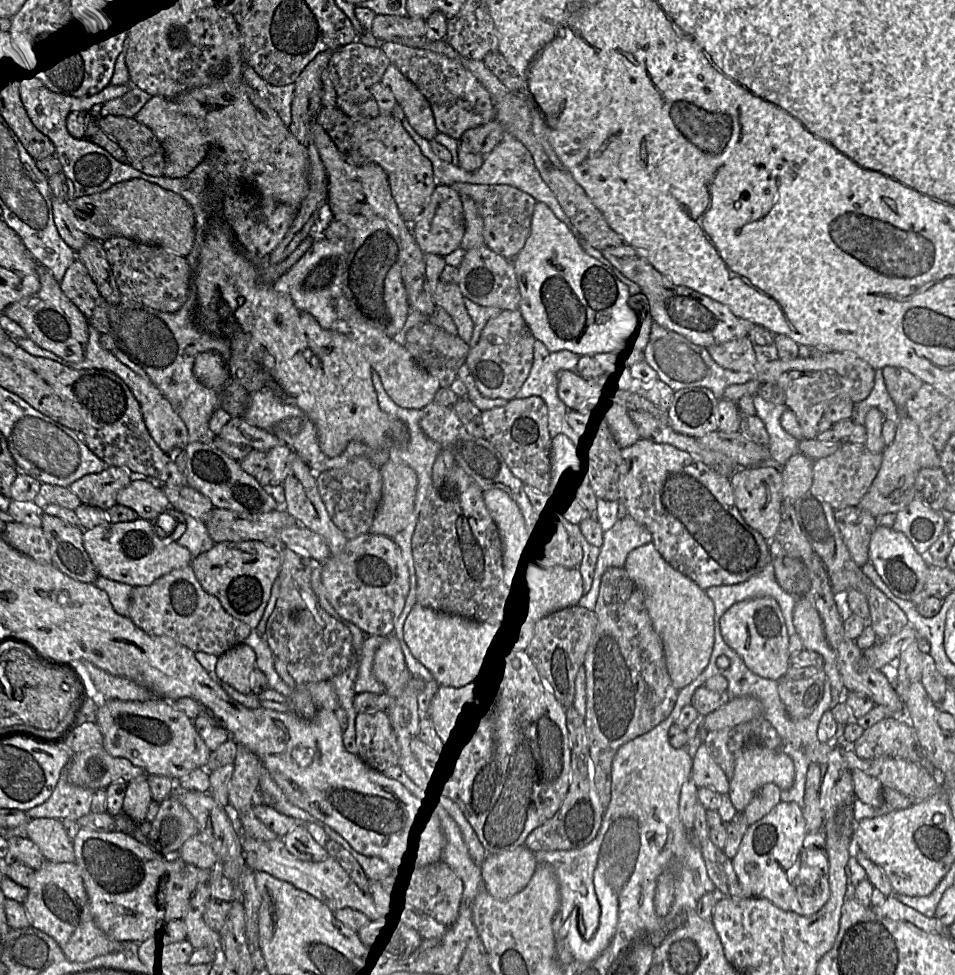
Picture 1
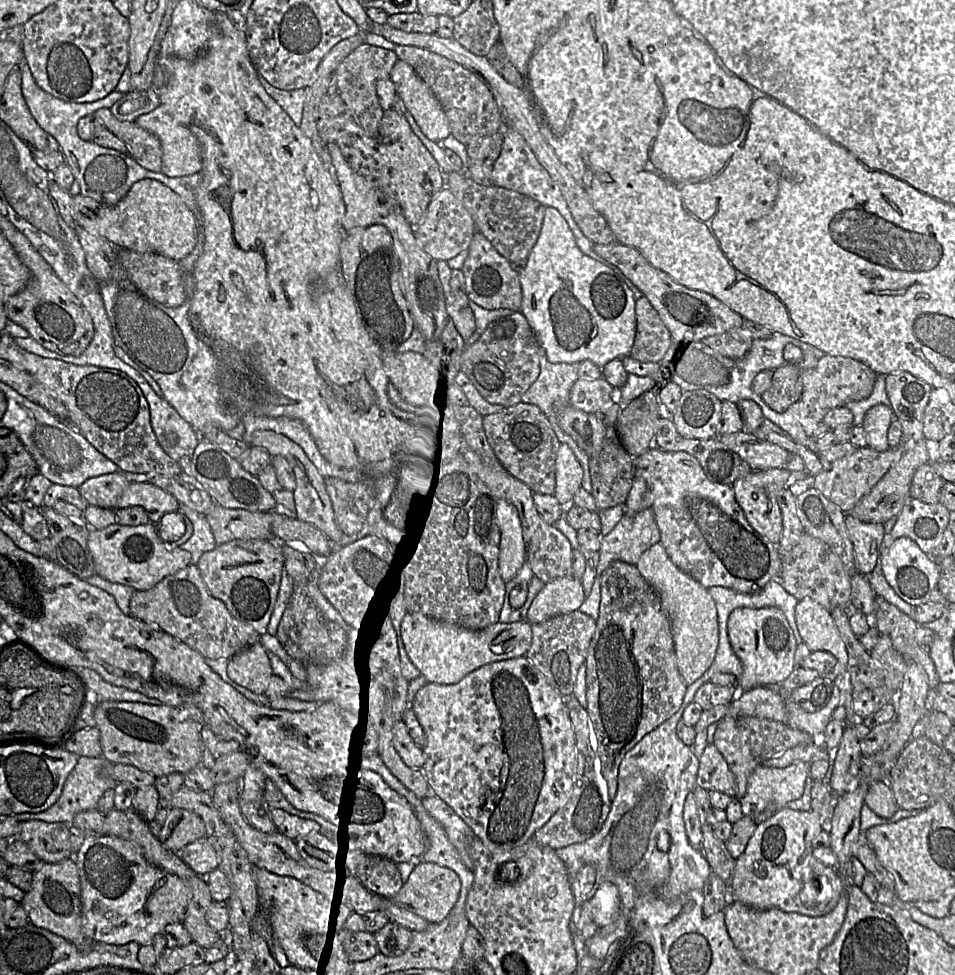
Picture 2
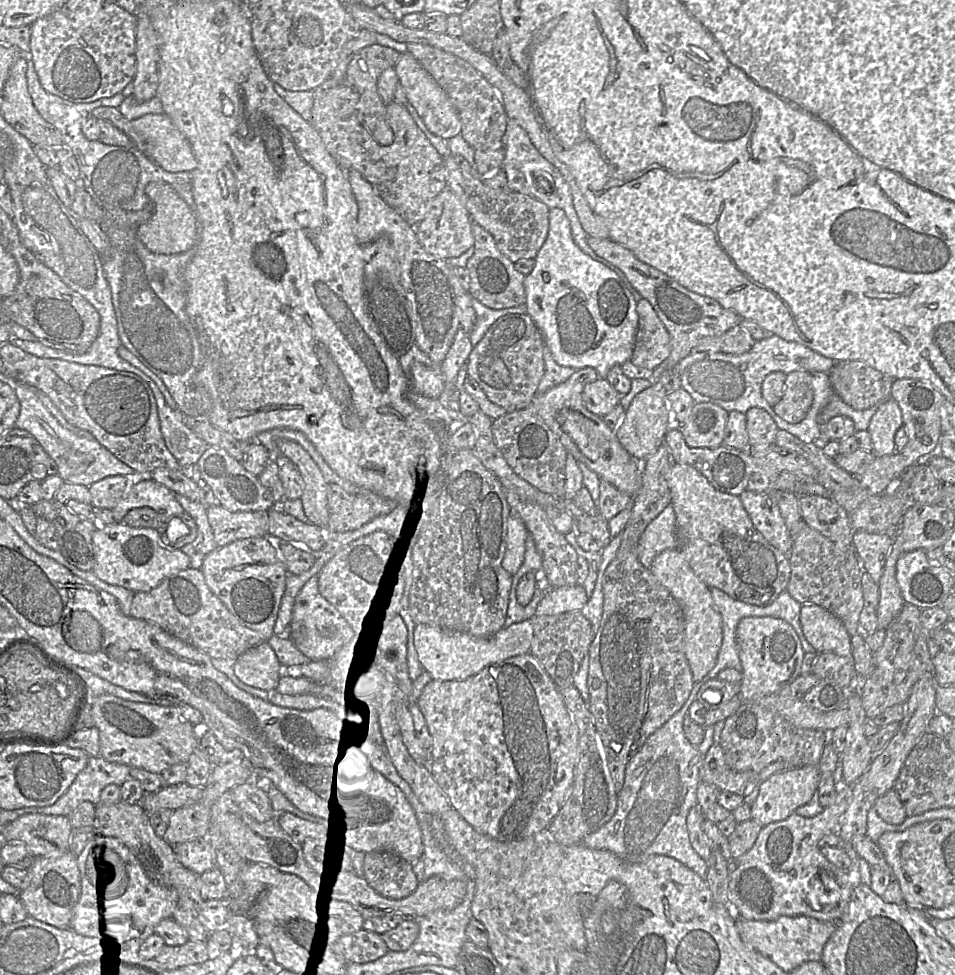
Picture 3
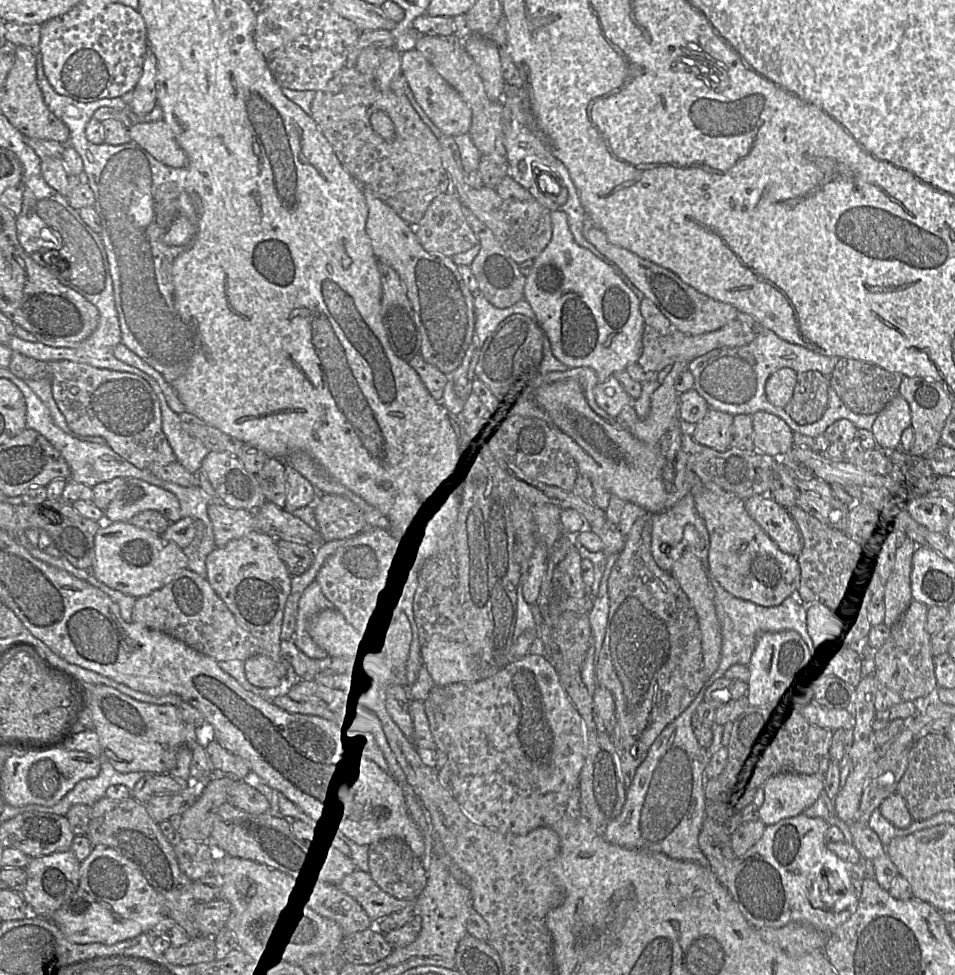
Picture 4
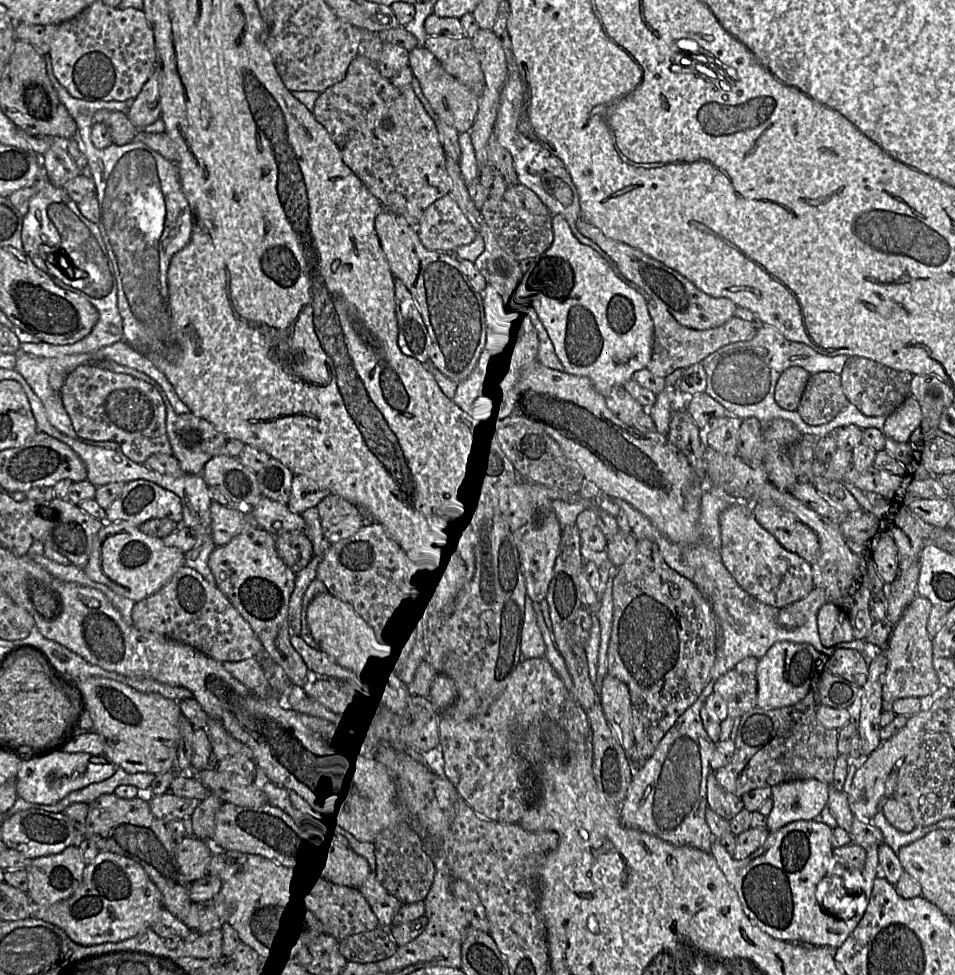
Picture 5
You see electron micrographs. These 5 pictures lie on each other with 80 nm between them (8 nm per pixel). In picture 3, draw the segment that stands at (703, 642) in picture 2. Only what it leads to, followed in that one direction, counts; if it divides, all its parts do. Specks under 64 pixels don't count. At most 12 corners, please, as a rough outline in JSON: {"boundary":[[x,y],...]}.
{"boundary":[[683,552],[649,567],[679,602],[695,682],[715,666],[722,617]]}

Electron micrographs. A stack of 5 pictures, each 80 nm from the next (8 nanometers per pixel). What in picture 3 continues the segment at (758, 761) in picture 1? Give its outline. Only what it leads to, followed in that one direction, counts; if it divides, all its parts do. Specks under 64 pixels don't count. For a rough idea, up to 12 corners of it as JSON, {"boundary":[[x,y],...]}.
{"boundary":[[816,766],[775,773],[758,786],[751,817],[762,827],[811,801]]}

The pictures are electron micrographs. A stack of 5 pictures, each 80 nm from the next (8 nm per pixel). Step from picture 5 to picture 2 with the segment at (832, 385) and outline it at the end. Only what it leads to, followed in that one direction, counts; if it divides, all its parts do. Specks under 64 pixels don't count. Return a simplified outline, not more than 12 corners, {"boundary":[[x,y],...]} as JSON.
{"boundary":[[800,366],[774,370],[761,397],[771,409],[785,412],[801,398]]}

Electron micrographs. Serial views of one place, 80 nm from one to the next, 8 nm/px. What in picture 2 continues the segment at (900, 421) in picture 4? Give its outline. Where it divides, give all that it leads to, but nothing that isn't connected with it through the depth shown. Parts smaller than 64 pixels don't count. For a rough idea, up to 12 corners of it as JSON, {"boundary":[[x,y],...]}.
{"boundary":[[877,404],[861,426],[868,447],[890,448],[887,433],[894,418],[891,406]]}

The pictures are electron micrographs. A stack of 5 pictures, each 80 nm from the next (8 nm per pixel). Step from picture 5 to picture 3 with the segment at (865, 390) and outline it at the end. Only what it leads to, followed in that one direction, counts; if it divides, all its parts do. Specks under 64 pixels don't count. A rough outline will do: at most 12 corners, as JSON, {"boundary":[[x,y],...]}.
{"boundary":[[863,361],[829,372],[833,390],[856,410],[891,397],[894,378]]}

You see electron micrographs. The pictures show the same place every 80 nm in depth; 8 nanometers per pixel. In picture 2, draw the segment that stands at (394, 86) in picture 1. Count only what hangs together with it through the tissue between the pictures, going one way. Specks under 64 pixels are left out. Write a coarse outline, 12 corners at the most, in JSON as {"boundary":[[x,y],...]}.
{"boundary":[[408,63],[389,79],[427,138],[451,134],[440,102]]}

